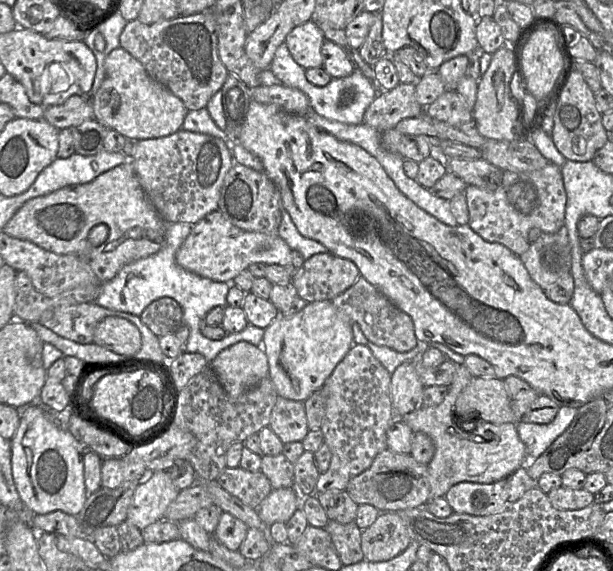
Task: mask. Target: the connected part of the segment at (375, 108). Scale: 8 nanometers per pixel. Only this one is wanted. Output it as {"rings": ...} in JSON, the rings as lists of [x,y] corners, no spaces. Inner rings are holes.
{"rings":[[[399,83],[389,91],[379,91],[366,109],[363,123],[379,131],[394,128],[406,118],[420,116],[424,111],[415,99],[415,84]]]}

